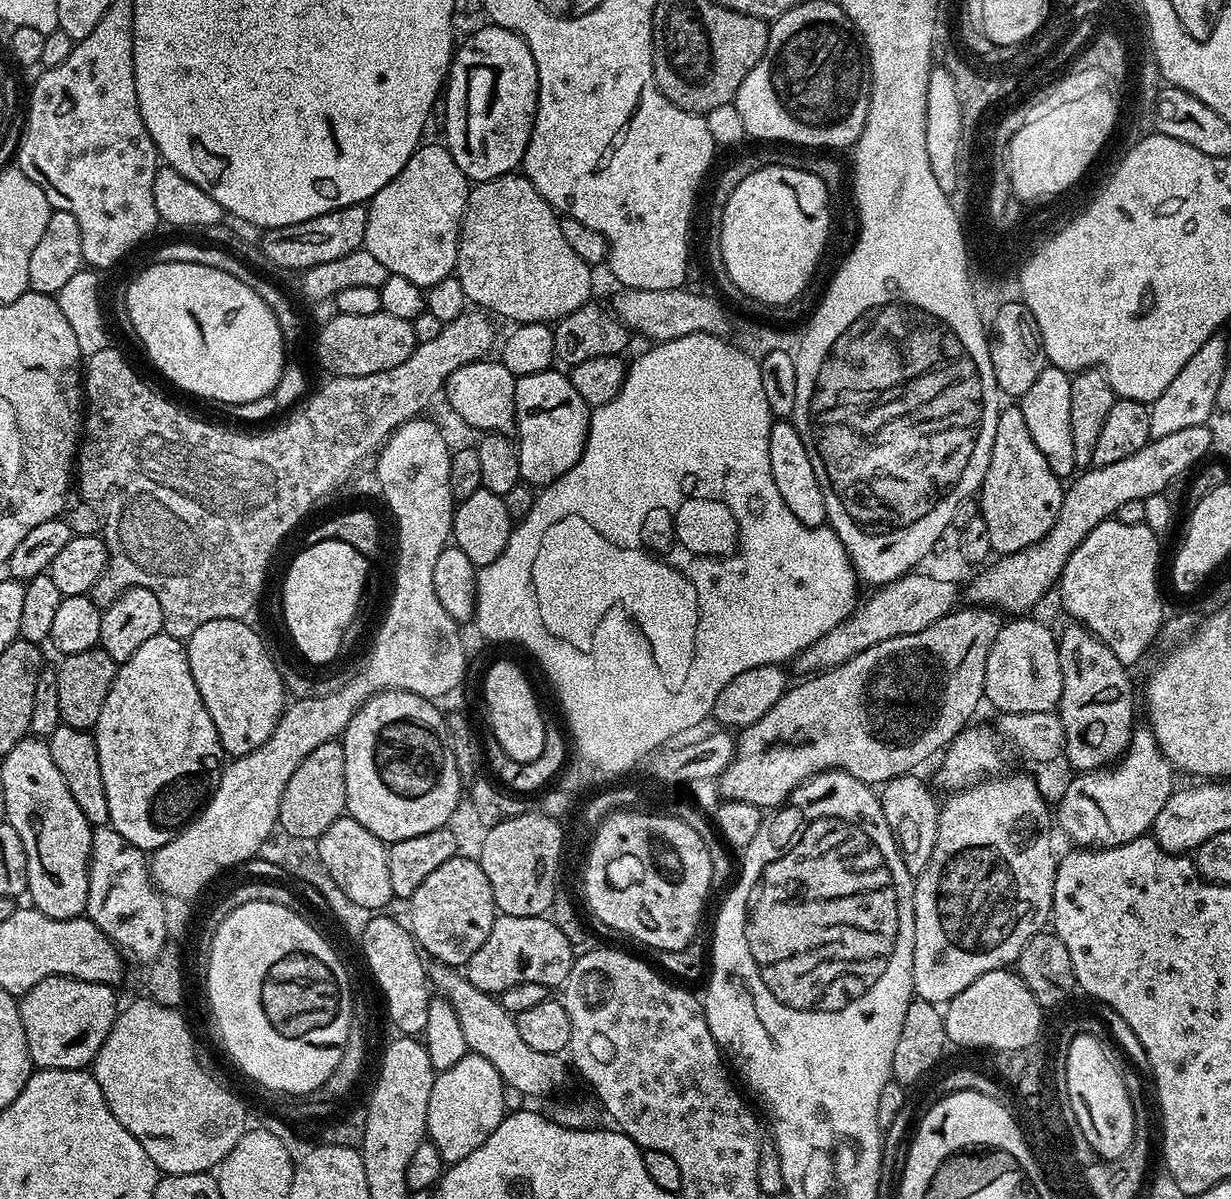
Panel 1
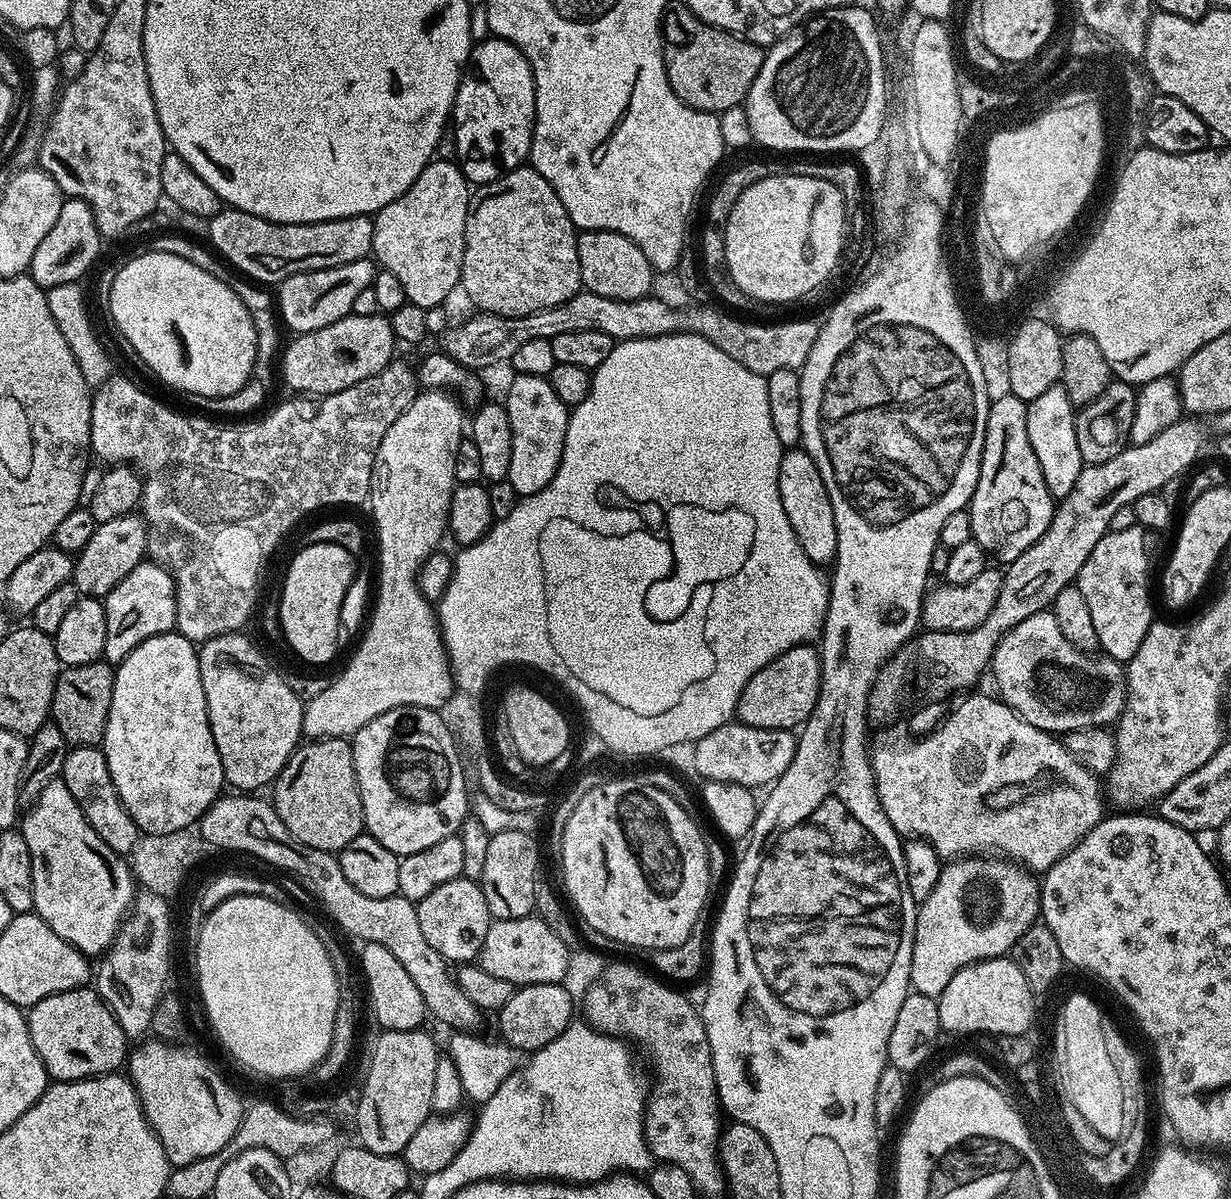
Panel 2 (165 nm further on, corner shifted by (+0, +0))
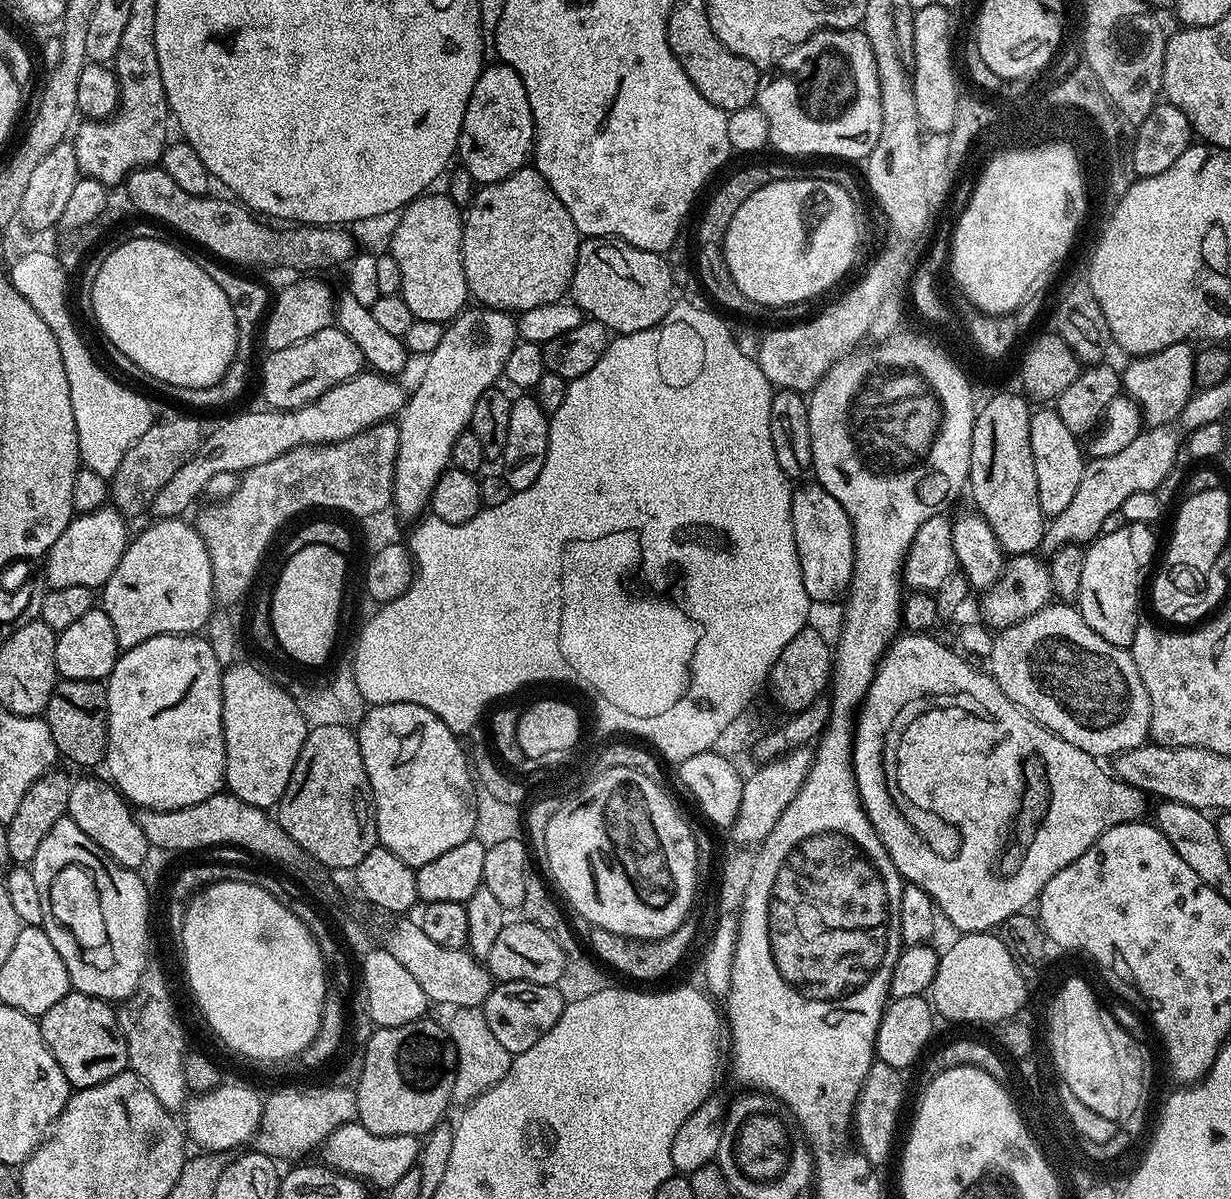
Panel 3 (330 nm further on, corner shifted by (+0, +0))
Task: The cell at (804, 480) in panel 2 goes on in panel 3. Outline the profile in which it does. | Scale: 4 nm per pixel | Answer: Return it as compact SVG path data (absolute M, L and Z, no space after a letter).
M809 482L795 489L792 493L792 529L794 530L794 546L798 550L798 562L802 570L802 586L806 590L809 600L817 605L828 604L845 595L852 587L852 571L856 561L856 547L854 546L854 530L846 510L821 484Z

